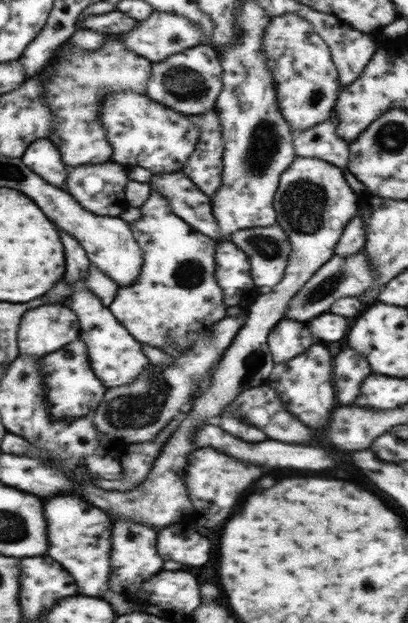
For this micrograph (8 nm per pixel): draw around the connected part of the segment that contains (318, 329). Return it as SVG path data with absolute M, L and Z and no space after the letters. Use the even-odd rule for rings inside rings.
M331 312L320 314L316 318L307 321L313 339L322 344L343 342L343 336L347 334L351 323L350 318Z

